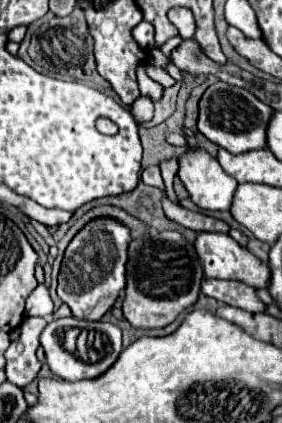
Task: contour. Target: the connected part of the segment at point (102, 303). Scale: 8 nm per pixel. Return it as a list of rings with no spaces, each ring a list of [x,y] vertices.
[[[95,219],[85,225],[67,245],[61,273],[59,273],[59,299],[69,305],[73,317],[85,321],[99,321],[125,289],[125,261],[129,245],[129,229],[115,219]]]

